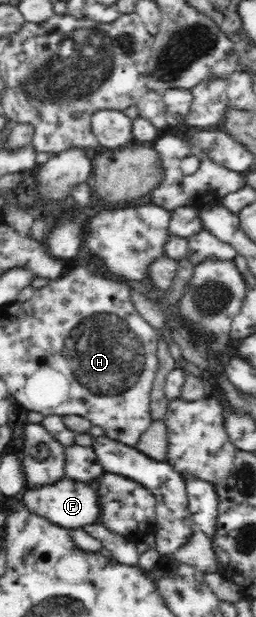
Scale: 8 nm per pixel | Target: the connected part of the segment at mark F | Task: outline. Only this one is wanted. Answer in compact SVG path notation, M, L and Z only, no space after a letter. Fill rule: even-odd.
M64 477L57 480L55 484L47 484L41 488L25 489L19 498L27 511L43 516L44 519L50 520L52 524L58 524L59 527L68 528L68 531L101 523L102 511L100 510L97 491L94 491L90 484L86 482Z

